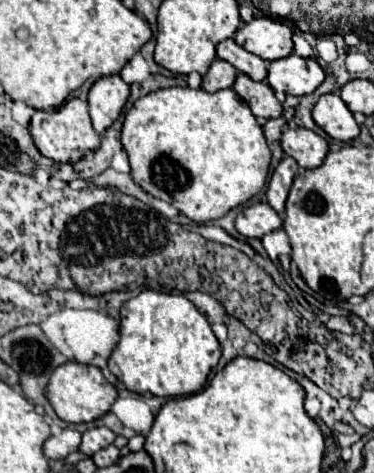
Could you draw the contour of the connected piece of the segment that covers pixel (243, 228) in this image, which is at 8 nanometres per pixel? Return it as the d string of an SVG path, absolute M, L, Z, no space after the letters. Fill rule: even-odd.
M258 202L244 208L236 216L236 230L246 238L262 238L268 232L282 228L282 220L270 204Z

